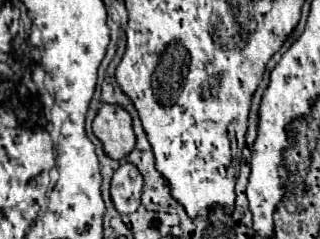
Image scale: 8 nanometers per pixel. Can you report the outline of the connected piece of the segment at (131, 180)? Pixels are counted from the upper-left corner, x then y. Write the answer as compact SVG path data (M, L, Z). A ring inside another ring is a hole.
M123 163L111 179L111 199L119 213L135 213L141 205L143 177L135 165Z

